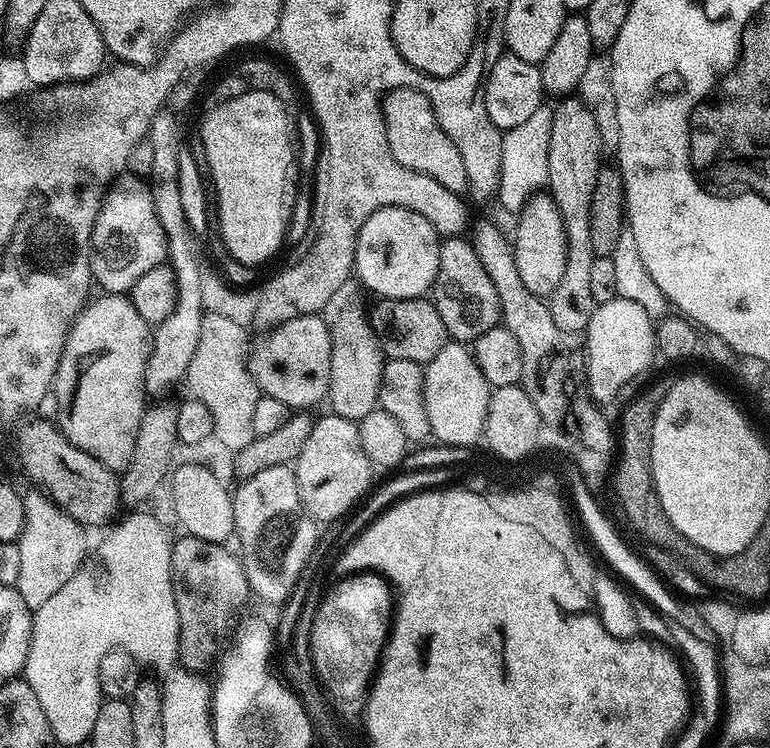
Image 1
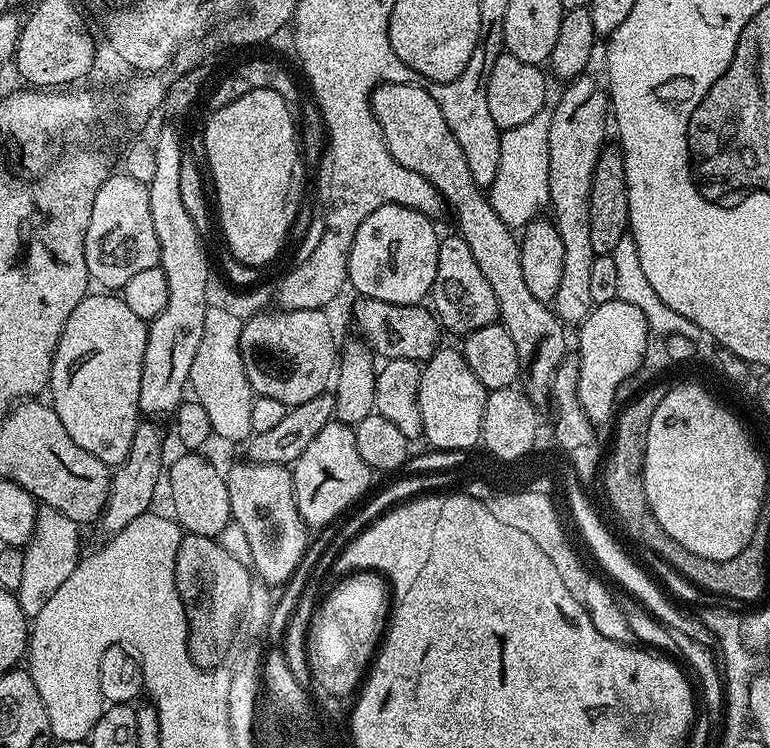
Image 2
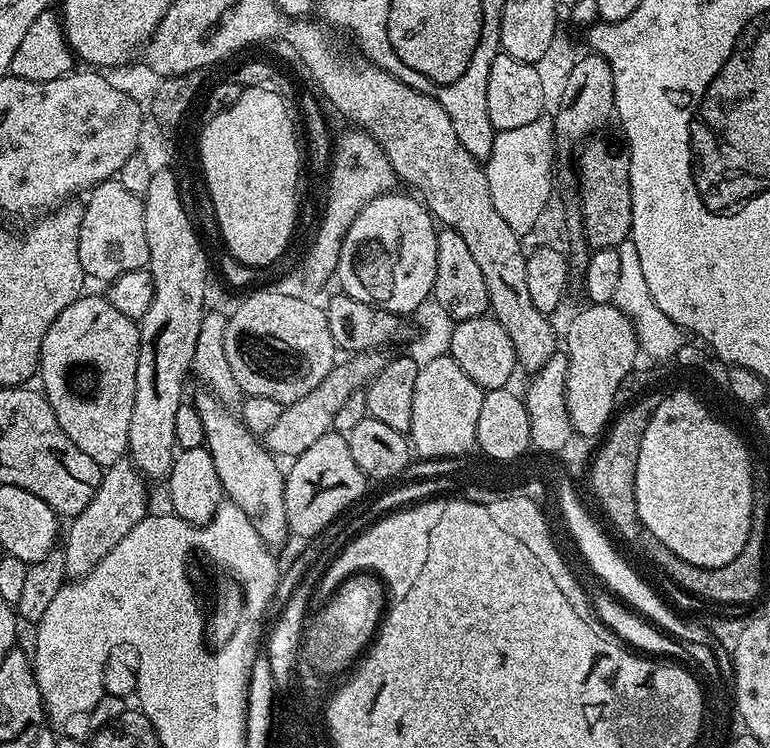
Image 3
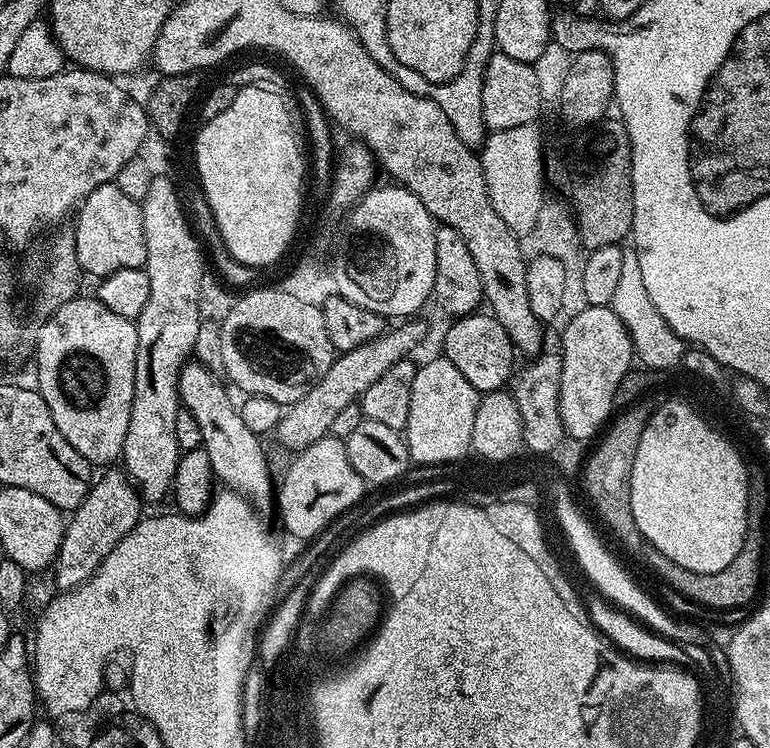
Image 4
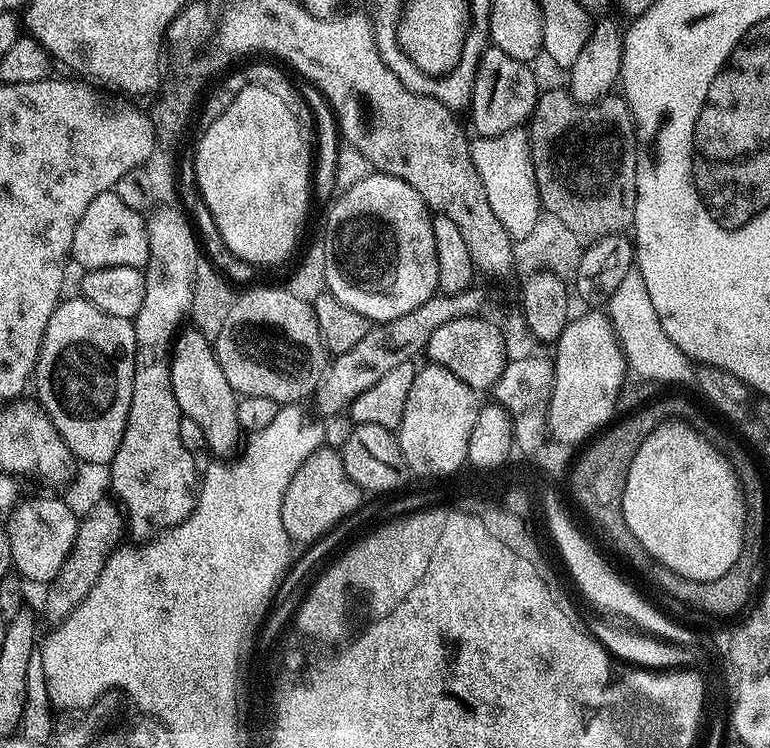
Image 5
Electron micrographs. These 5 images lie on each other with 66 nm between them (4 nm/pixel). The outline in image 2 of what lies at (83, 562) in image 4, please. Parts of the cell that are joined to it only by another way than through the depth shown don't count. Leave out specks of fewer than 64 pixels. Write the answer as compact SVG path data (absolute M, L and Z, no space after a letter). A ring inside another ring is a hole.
M140 422L136 425L134 442L130 446L130 454L124 461L115 465L112 472L112 489L108 495L108 504L100 515L99 527L104 527L108 534L121 532L134 518L153 507L152 499L156 496L156 487L162 484L163 444L165 433L160 433L156 422ZM148 423L148 424L144 424ZM161 470L161 474L160 474Z

